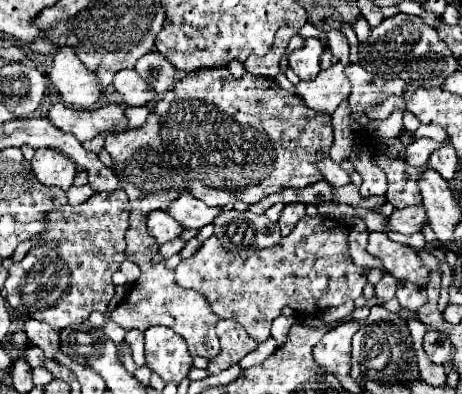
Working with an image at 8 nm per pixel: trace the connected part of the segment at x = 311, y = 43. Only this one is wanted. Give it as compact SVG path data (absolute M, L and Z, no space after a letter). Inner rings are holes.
M308 38L302 50L294 50L288 54L288 66L300 80L312 80L320 72L320 54L324 52L320 40Z

